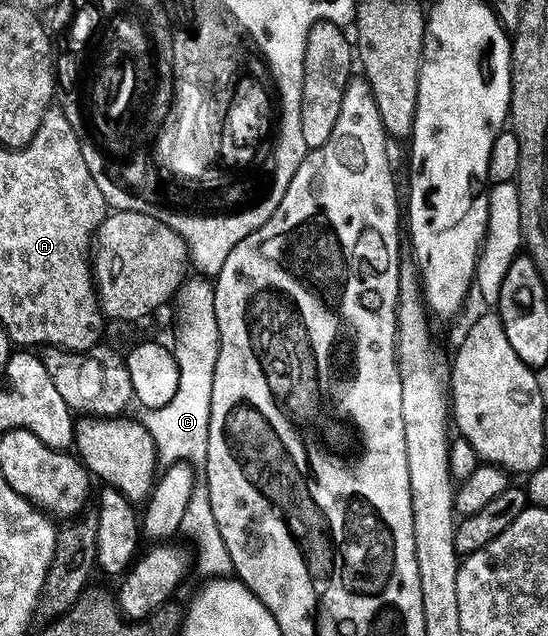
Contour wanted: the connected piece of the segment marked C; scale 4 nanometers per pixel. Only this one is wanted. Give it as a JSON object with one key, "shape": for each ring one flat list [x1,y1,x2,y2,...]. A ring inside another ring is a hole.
{"shape":[[192,278,178,292,180,328,176,331,176,347,174,346,180,376,178,393,165,408,149,410,142,419,150,437,154,437,159,462,164,465,203,464,208,457,214,375,220,353,216,289,211,278]]}

